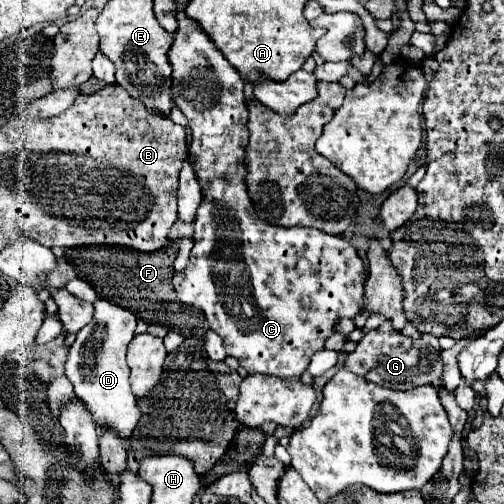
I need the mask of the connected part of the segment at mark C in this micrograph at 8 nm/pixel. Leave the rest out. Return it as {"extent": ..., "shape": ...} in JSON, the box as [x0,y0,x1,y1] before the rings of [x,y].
{"extent":[169,10,365,378],"shape":[[[183,10],[177,12],[177,22],[179,22],[179,28],[175,32],[175,40],[173,40],[173,46],[169,50],[169,62],[173,66],[173,94],[175,94],[175,106],[185,114],[185,118],[189,118],[189,128],[191,128],[191,136],[193,136],[189,156],[191,156],[191,162],[195,164],[195,176],[197,176],[201,192],[203,192],[203,202],[199,204],[197,216],[195,216],[193,250],[191,250],[191,256],[189,256],[189,262],[187,262],[187,268],[181,274],[173,276],[175,292],[177,292],[177,296],[183,304],[189,304],[189,306],[203,310],[211,330],[221,336],[221,340],[227,348],[227,354],[237,358],[239,364],[249,374],[275,374],[279,378],[299,378],[307,370],[311,356],[315,352],[323,350],[325,340],[335,332],[333,330],[335,322],[341,320],[341,318],[355,318],[359,314],[359,298],[363,298],[363,282],[365,282],[363,260],[359,258],[355,248],[341,236],[331,236],[331,234],[325,234],[325,232],[315,230],[315,228],[299,228],[299,226],[279,228],[279,226],[271,226],[271,224],[259,220],[259,216],[253,208],[253,202],[249,198],[249,192],[247,192],[247,182],[245,182],[245,176],[247,176],[245,174],[245,148],[247,148],[247,142],[249,142],[249,130],[247,130],[249,112],[247,112],[245,98],[243,98],[243,84],[245,82],[239,78],[239,72],[223,58],[223,54],[219,54],[219,50],[215,50],[211,46],[211,40],[203,34],[203,30],[199,30],[199,26],[195,26],[195,22],[191,22],[183,14]]]}

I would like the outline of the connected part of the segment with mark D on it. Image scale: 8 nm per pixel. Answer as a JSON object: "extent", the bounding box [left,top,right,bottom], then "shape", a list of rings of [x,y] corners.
{"extent":[65,300,141,440],"shape":[[[95,300],[95,318],[77,334],[65,362],[65,374],[75,386],[75,396],[85,404],[87,412],[93,416],[97,428],[107,428],[119,438],[129,440],[141,418],[137,408],[137,398],[131,392],[129,366],[125,362],[125,352],[135,336],[137,318],[133,312],[111,304],[109,300]]]}

